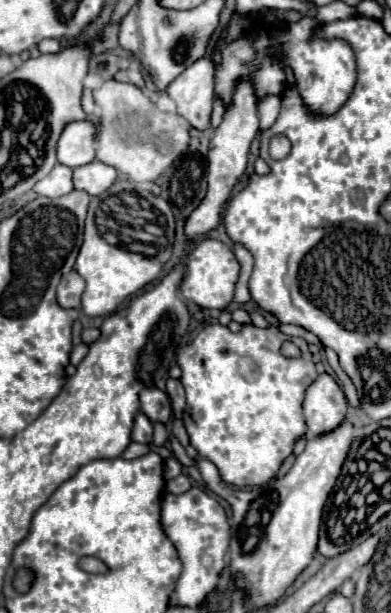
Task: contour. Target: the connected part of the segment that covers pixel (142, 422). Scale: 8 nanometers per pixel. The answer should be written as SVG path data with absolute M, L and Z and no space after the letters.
M142 412L134 420L132 440L134 442L140 442L140 444L150 444L152 442L152 422Z

